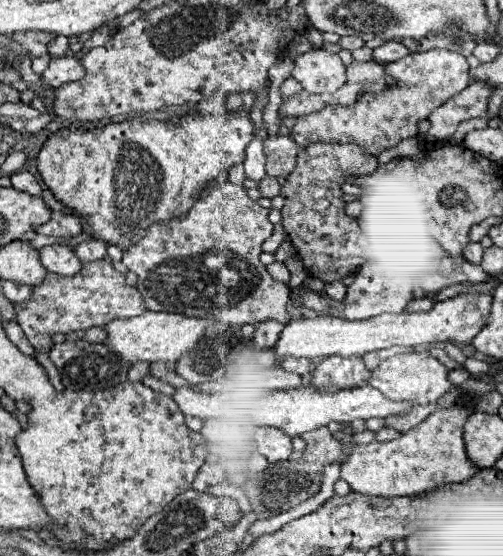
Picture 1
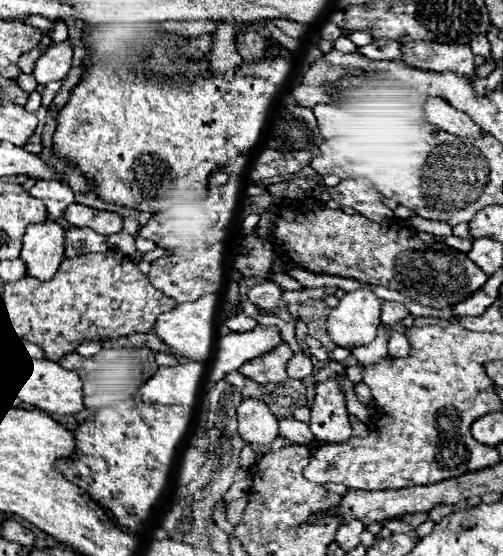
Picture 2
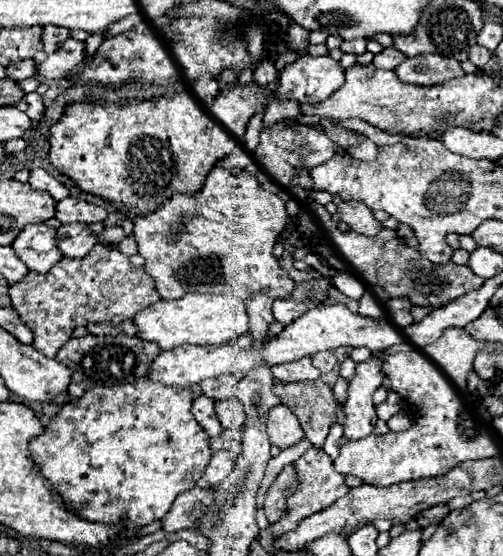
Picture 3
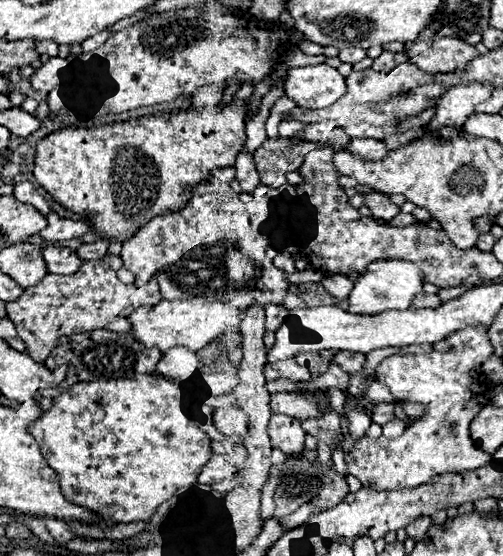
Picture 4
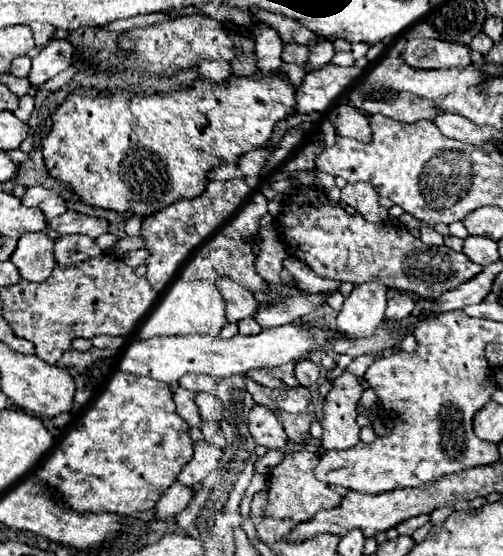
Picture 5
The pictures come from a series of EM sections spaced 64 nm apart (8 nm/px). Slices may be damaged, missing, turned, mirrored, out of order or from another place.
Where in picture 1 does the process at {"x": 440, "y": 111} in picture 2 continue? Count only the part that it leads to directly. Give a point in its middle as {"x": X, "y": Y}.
{"x": 498, "y": 146}

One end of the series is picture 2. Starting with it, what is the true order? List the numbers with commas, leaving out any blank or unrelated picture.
2, 5, 3, 4, 1

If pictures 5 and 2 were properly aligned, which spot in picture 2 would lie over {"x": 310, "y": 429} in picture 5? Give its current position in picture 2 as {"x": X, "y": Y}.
{"x": 301, "y": 423}

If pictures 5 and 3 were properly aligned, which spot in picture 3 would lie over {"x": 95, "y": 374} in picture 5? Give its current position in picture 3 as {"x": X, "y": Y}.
{"x": 94, "y": 363}

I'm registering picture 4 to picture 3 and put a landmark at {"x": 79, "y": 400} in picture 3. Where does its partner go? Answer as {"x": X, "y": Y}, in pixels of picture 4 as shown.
{"x": 84, "y": 391}

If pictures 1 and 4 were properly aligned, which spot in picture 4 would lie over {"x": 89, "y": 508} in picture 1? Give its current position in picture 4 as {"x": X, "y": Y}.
{"x": 98, "y": 492}

